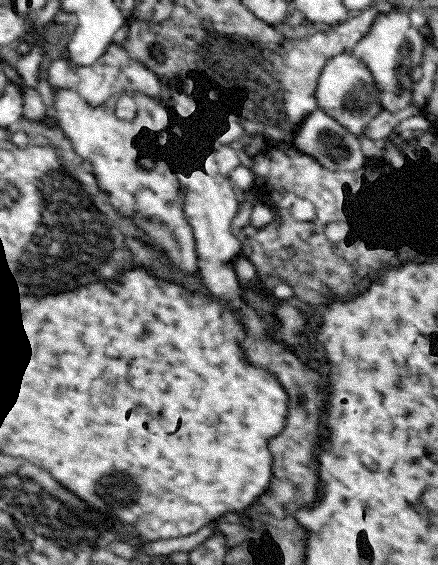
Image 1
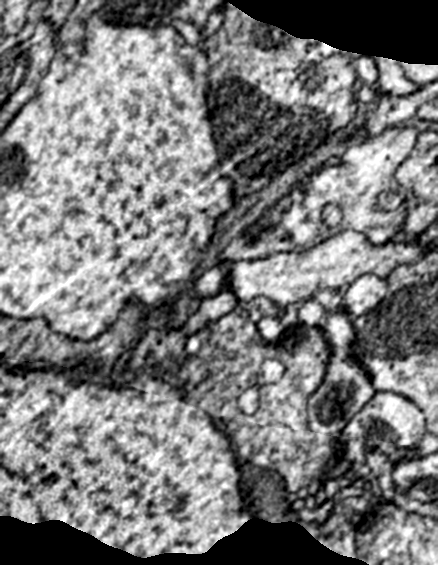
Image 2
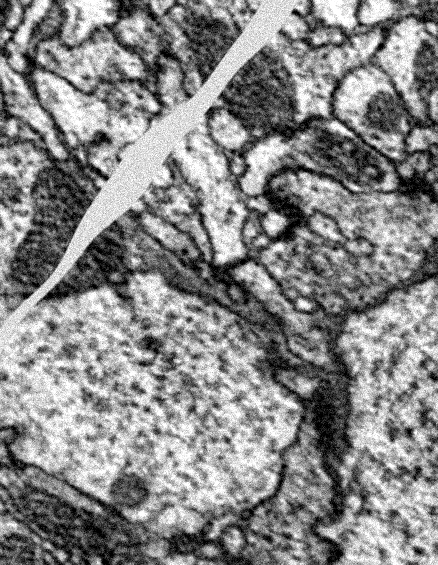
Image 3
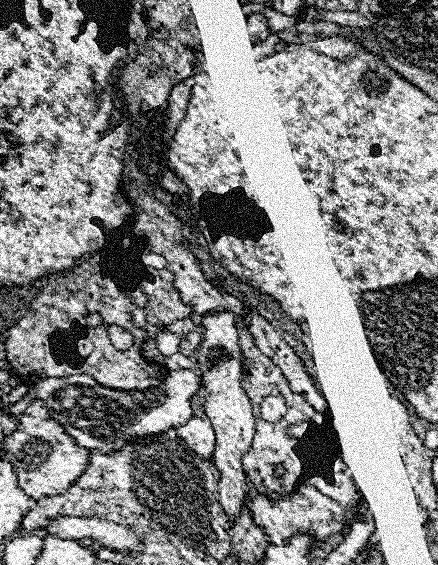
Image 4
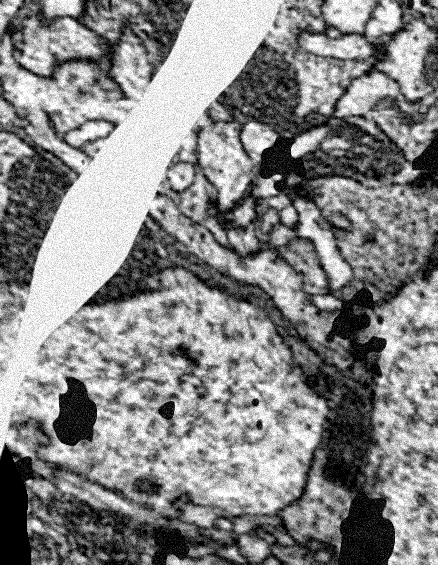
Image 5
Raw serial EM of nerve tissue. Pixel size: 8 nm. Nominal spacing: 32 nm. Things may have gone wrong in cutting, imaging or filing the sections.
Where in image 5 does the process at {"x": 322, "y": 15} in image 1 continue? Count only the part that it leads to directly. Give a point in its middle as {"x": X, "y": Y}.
{"x": 349, "y": 9}

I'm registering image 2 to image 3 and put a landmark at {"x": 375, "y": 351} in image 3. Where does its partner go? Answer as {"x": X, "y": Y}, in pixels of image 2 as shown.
{"x": 164, "y": 420}

